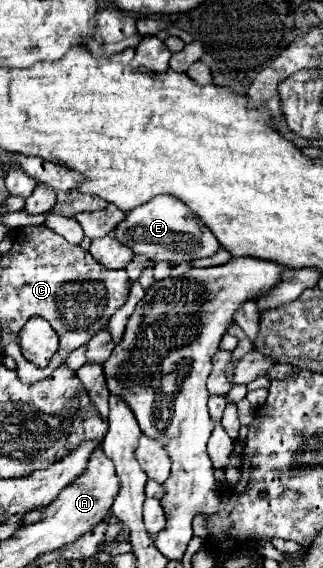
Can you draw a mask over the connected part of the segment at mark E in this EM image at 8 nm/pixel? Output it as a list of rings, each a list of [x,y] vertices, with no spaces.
[[[156,196],[146,204],[136,206],[126,214],[126,218],[114,228],[112,236],[134,250],[134,254],[142,254],[152,262],[170,260],[170,262],[186,262],[196,258],[214,256],[220,250],[220,242],[214,234],[204,226],[204,222],[194,216],[180,200],[172,196]]]

